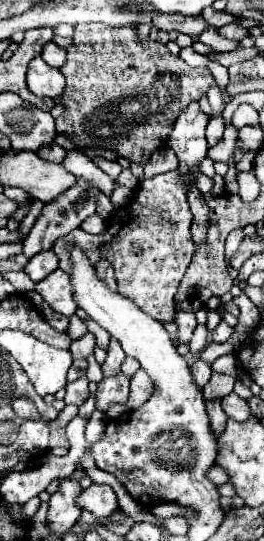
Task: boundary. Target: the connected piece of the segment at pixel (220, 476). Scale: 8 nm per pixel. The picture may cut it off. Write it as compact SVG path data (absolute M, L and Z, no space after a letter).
M214 466L208 473L208 479L210 479L216 485L222 485L228 483L229 475L227 474L227 470L221 468L221 466Z

